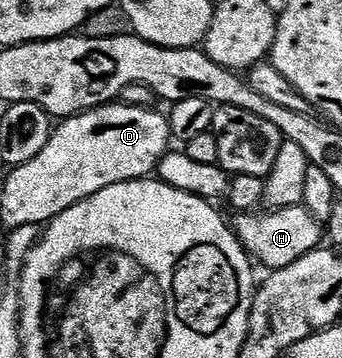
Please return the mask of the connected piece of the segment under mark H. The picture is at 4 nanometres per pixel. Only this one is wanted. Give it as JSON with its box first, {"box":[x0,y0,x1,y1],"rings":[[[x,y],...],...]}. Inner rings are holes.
{"box":[232,204,323,270],"rings":[[[293,204],[291,208],[266,210],[263,213],[263,216],[258,216],[259,214],[235,215],[232,227],[243,248],[259,265],[262,263],[266,270],[292,266],[296,258],[308,254],[313,248],[323,243],[323,221],[312,218],[312,214],[308,214],[308,210],[301,204]]]}

